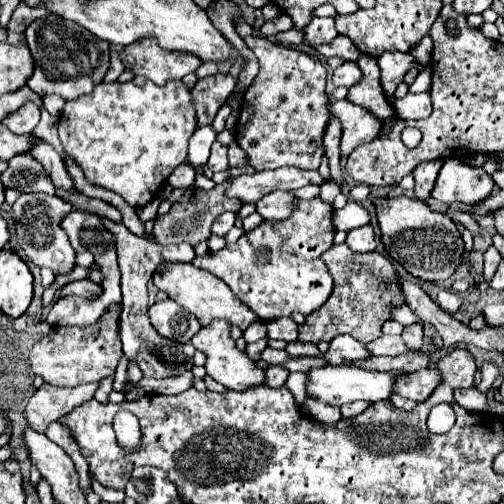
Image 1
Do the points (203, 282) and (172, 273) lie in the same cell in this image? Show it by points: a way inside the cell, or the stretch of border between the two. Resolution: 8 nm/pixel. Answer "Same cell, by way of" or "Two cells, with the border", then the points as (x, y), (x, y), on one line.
Same cell, by way of (187, 280)

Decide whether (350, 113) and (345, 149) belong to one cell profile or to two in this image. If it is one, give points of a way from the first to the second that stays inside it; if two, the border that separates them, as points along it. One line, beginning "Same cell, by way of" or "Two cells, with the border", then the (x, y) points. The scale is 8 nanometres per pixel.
Same cell, by way of (351, 131)

